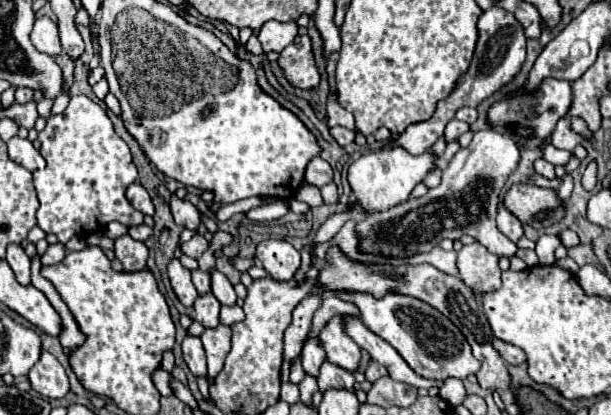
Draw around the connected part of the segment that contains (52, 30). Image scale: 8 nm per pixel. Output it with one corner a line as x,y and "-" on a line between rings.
38,17
30,37
32,37
34,47
38,51
42,51
42,53
58,55
62,51
60,35
58,35
58,25
50,17

